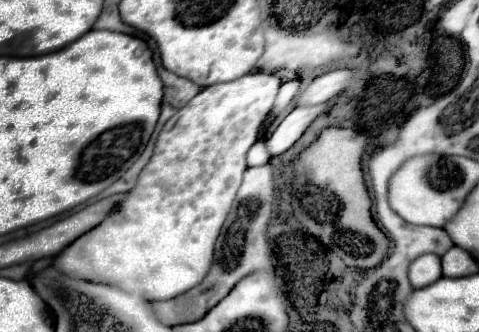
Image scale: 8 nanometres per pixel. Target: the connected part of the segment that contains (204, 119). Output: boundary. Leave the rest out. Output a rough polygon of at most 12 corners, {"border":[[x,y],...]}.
{"border":[[282,80],[200,90],[58,254],[148,300],[198,286]]}

